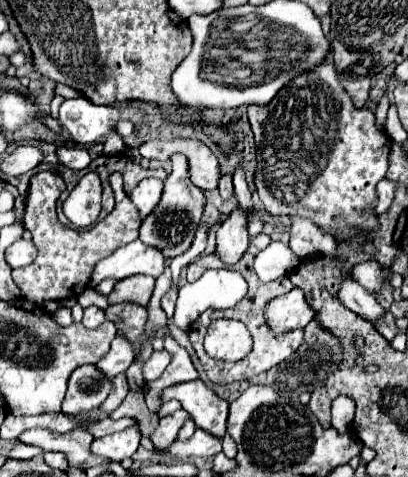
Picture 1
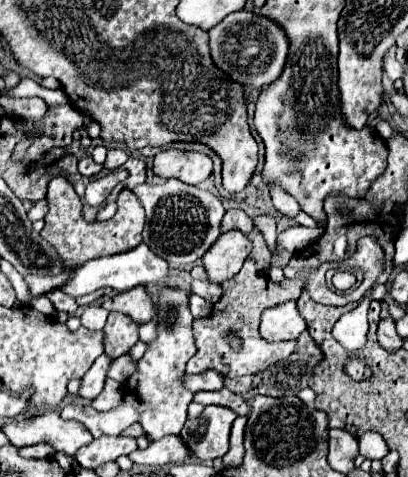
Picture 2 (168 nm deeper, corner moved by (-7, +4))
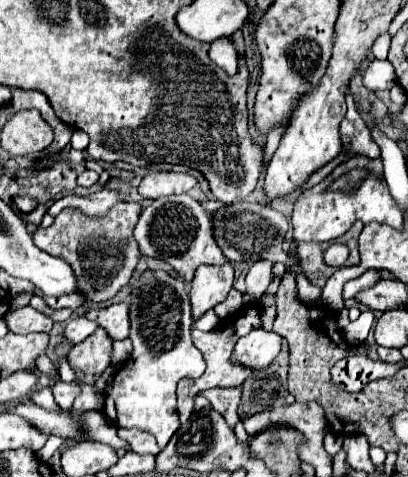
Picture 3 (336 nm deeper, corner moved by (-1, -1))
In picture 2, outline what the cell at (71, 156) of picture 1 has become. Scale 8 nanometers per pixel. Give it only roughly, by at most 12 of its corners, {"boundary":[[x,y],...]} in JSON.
{"boundary":[[91,155],[79,159],[79,173],[91,177],[103,169]]}

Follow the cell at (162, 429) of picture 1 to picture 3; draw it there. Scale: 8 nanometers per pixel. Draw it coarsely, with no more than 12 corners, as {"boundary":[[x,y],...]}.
{"boundary":[[161,268],[131,284],[131,356],[105,416],[161,448],[175,388],[199,378],[185,284]]}

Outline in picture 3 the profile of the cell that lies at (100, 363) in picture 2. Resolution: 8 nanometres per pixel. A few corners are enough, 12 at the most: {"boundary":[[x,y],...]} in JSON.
{"boundary":[[57,382],[53,386],[55,402],[61,410],[71,410],[77,384]]}

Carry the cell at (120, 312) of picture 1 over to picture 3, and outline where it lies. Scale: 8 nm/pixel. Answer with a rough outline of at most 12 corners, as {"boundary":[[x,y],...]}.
{"boundary":[[105,330],[69,350],[67,362],[85,384],[109,366]]}

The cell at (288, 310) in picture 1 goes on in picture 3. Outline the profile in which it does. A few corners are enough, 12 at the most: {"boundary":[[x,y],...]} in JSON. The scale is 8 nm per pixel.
{"boundary":[[263,328],[239,338],[233,364],[267,368],[281,336]]}

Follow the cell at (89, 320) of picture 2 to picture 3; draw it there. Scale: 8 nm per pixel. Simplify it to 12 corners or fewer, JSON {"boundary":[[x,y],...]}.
{"boundary":[[85,316],[67,320],[61,336],[71,344],[83,342],[97,330]]}

